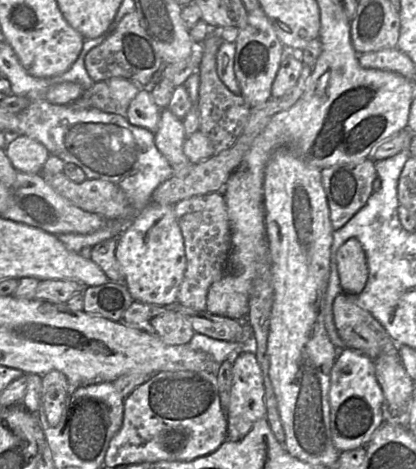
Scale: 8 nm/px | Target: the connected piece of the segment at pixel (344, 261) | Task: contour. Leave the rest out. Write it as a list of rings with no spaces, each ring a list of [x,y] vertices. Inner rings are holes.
[[[356,238],[343,243],[336,253],[337,270],[343,291],[349,295],[360,294],[368,280],[365,251]]]

